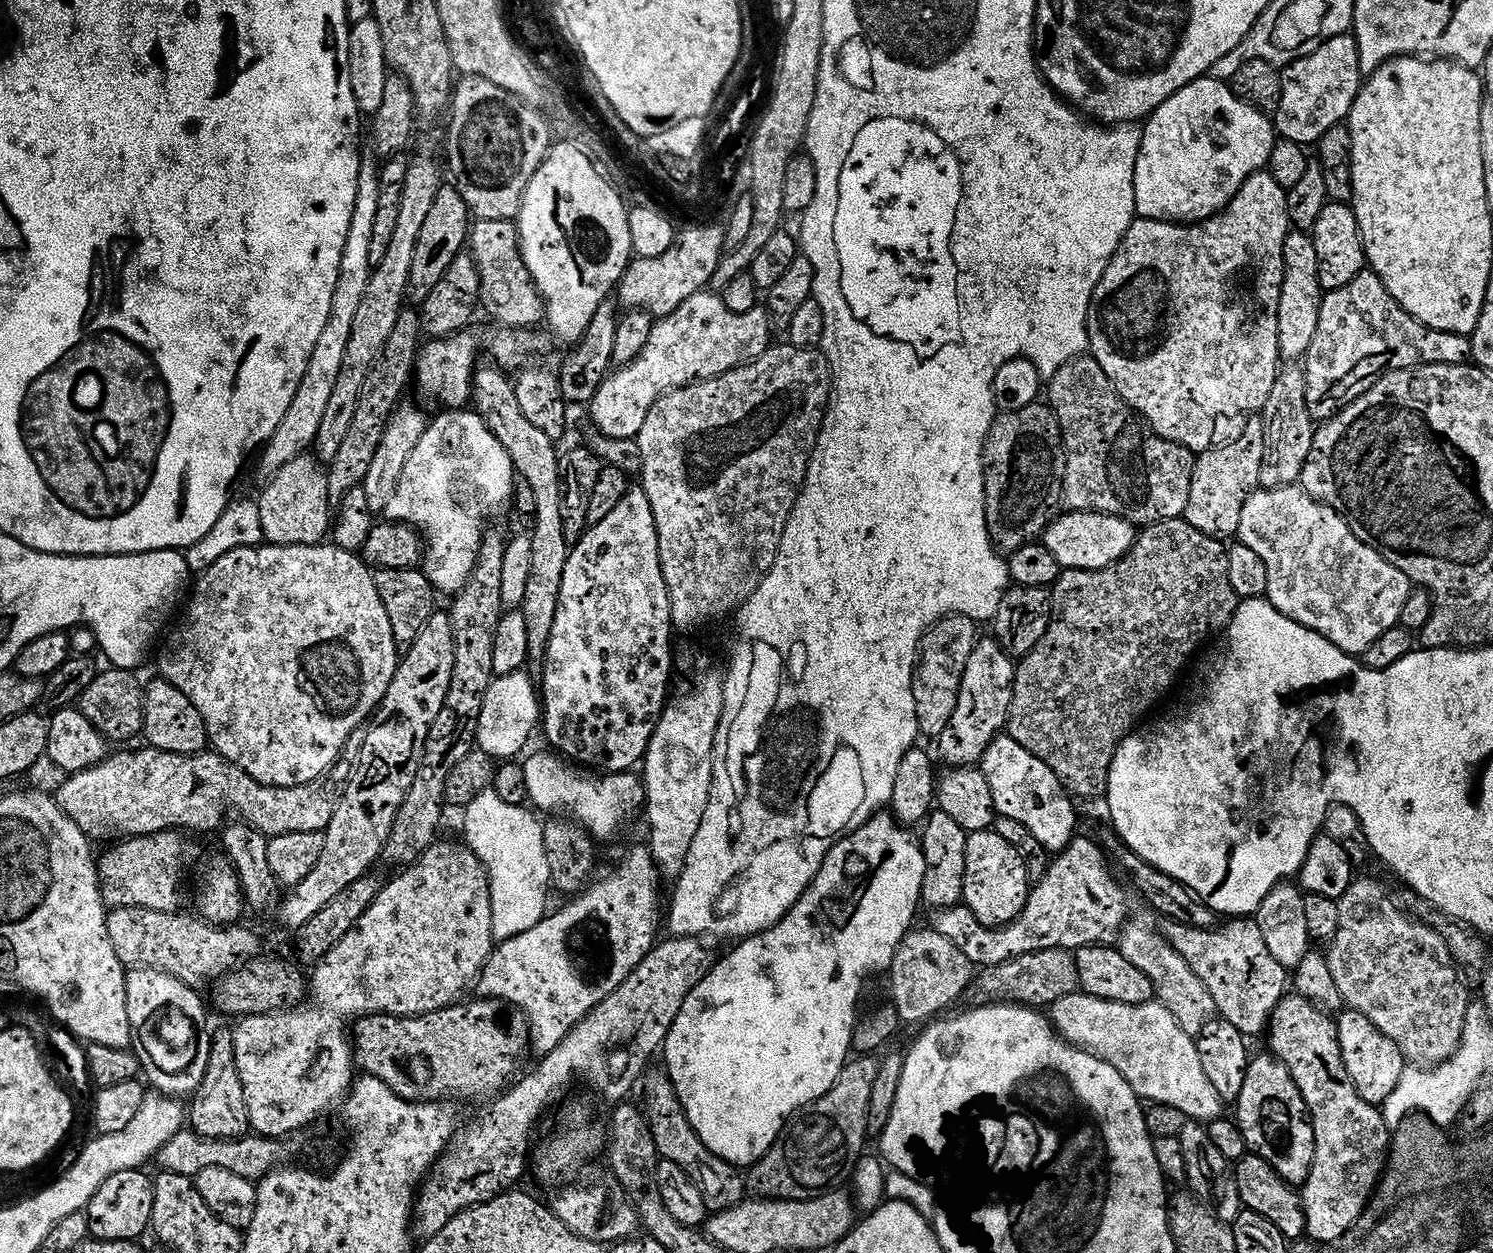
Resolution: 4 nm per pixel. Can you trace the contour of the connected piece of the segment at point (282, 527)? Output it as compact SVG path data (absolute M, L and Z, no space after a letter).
M304 453L286 462L278 474L272 477L270 483L261 496L258 496L260 513L262 514L262 530L267 543L274 545L314 545L321 543L325 537L324 532L329 531L332 514L330 511L330 496L328 475L318 468L317 462L311 457L311 453Z

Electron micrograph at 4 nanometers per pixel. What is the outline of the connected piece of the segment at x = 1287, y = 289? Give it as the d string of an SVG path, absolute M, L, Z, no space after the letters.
M1293 231L1284 247L1284 285L1280 295L1278 330L1280 331L1281 361L1300 360L1309 355L1316 339L1320 317L1320 259L1315 239L1304 232Z

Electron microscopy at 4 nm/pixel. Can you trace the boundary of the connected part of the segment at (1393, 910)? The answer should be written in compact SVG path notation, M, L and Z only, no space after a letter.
M1353 879L1338 903L1340 926L1326 957L1341 1001L1349 1009L1364 1014L1382 1035L1392 1039L1400 1047L1409 1061L1419 1062L1424 1066L1439 1066L1443 1060L1451 1061L1459 1050L1460 1020L1464 1022L1470 1015L1470 1001L1468 1002L1468 984L1462 979L1461 969L1453 960L1441 933L1423 919L1415 920L1414 917L1407 916L1376 880Z

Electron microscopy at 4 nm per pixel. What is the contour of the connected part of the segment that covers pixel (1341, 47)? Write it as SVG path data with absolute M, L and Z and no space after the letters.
M1355 35L1330 38L1314 54L1298 58L1280 72L1280 101L1274 113L1274 128L1283 139L1312 146L1331 128L1349 119L1358 91L1362 87L1360 51Z

